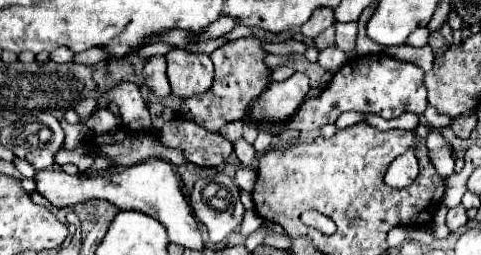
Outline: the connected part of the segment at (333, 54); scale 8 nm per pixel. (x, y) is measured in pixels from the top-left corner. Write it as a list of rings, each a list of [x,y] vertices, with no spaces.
[[[337,46],[335,48],[325,48],[325,50],[319,52],[319,66],[327,72],[333,72],[333,74],[345,64],[345,60],[347,60],[345,52],[339,50]]]

